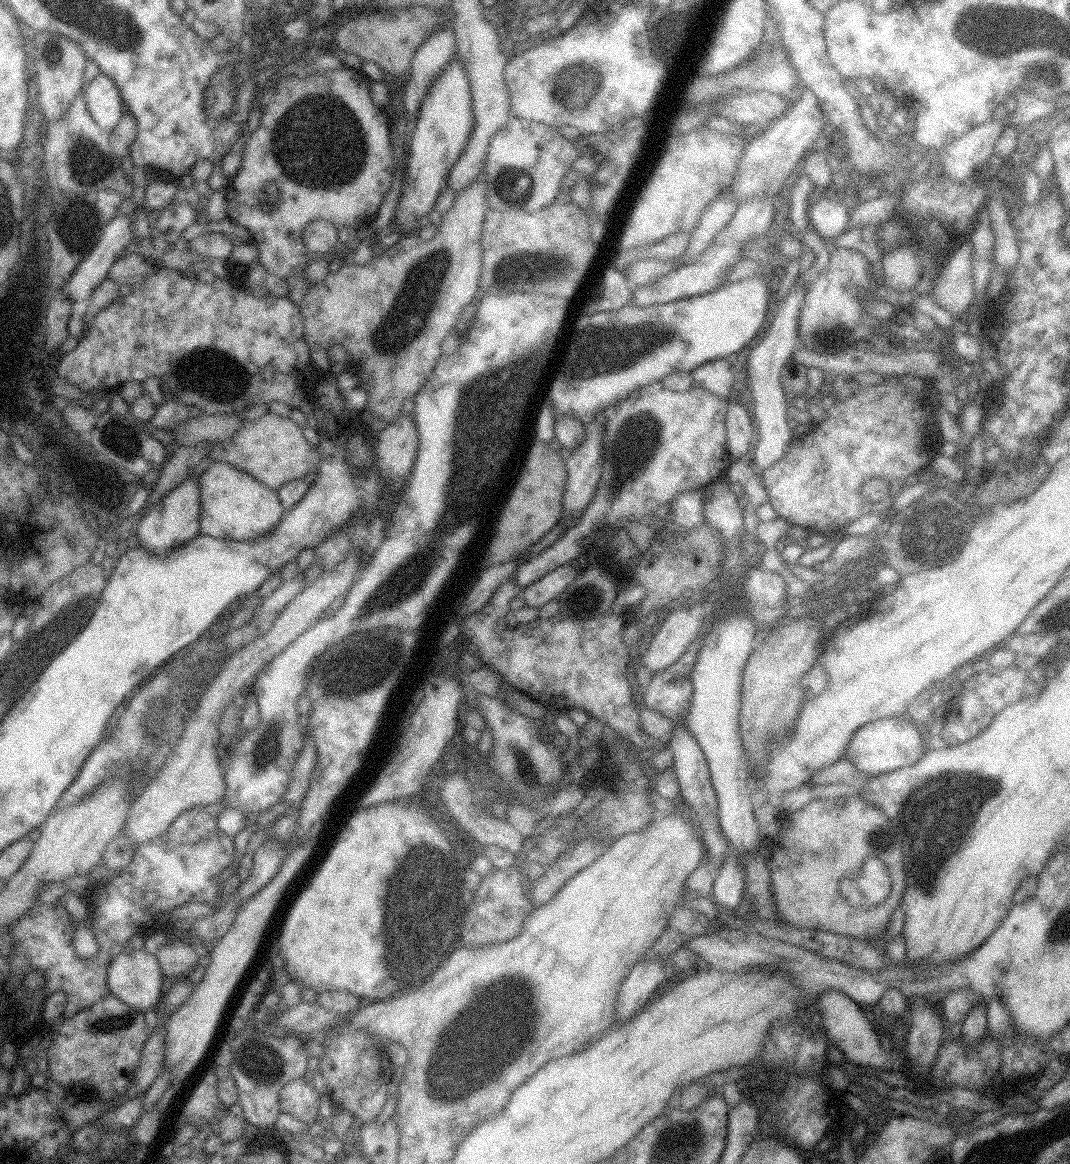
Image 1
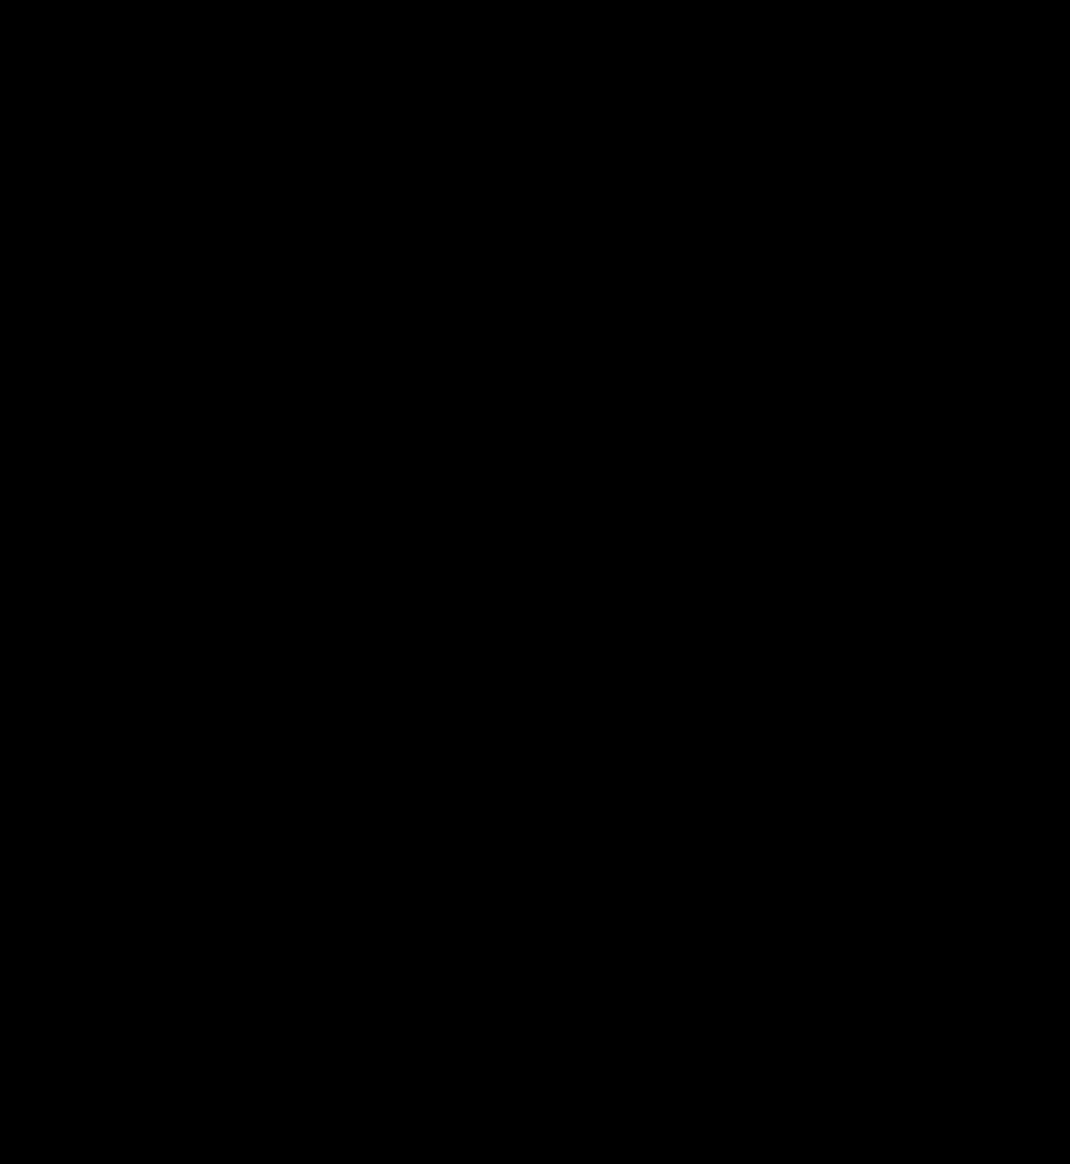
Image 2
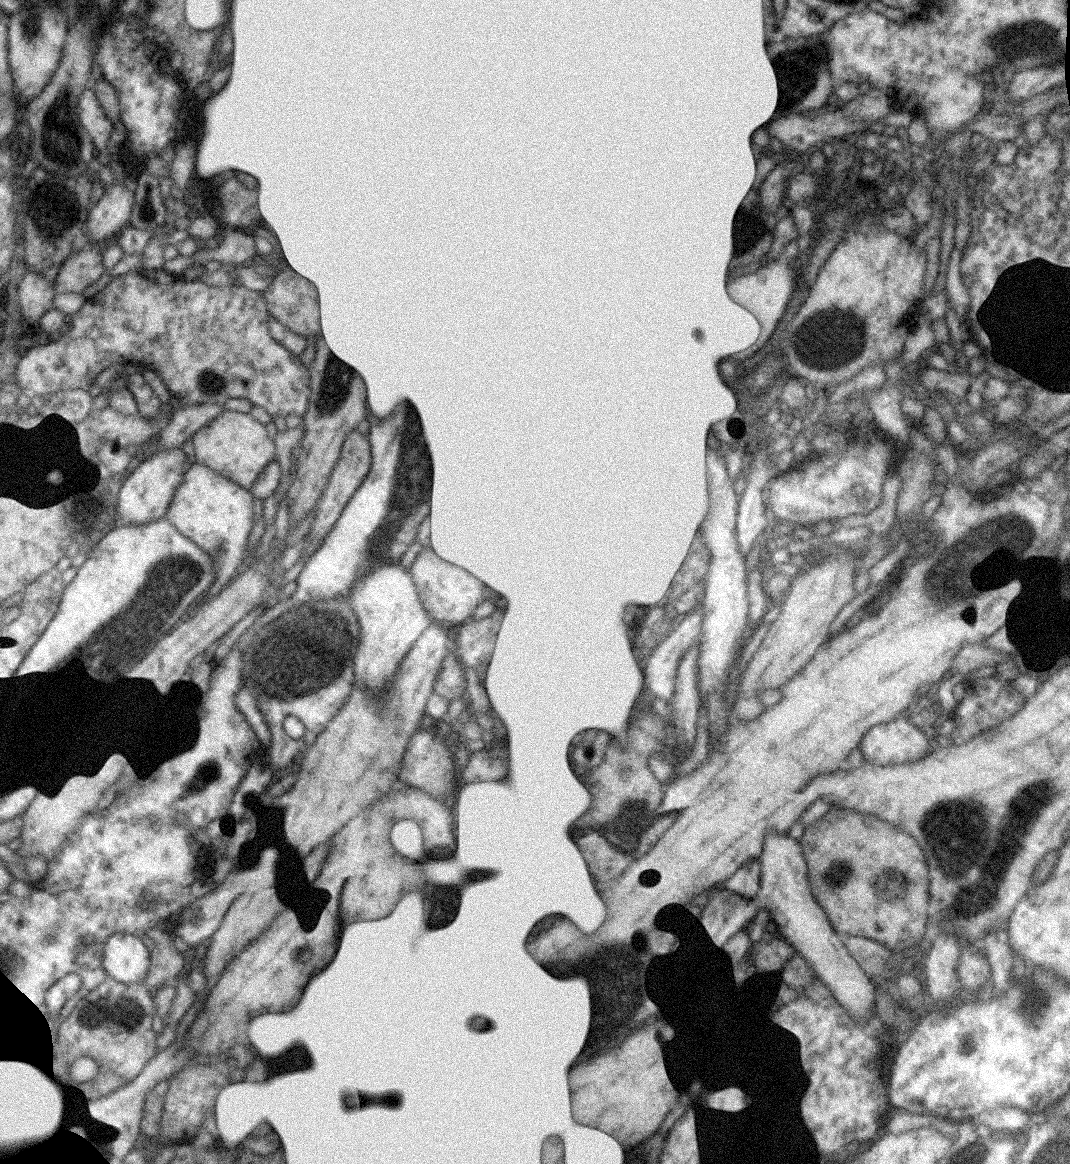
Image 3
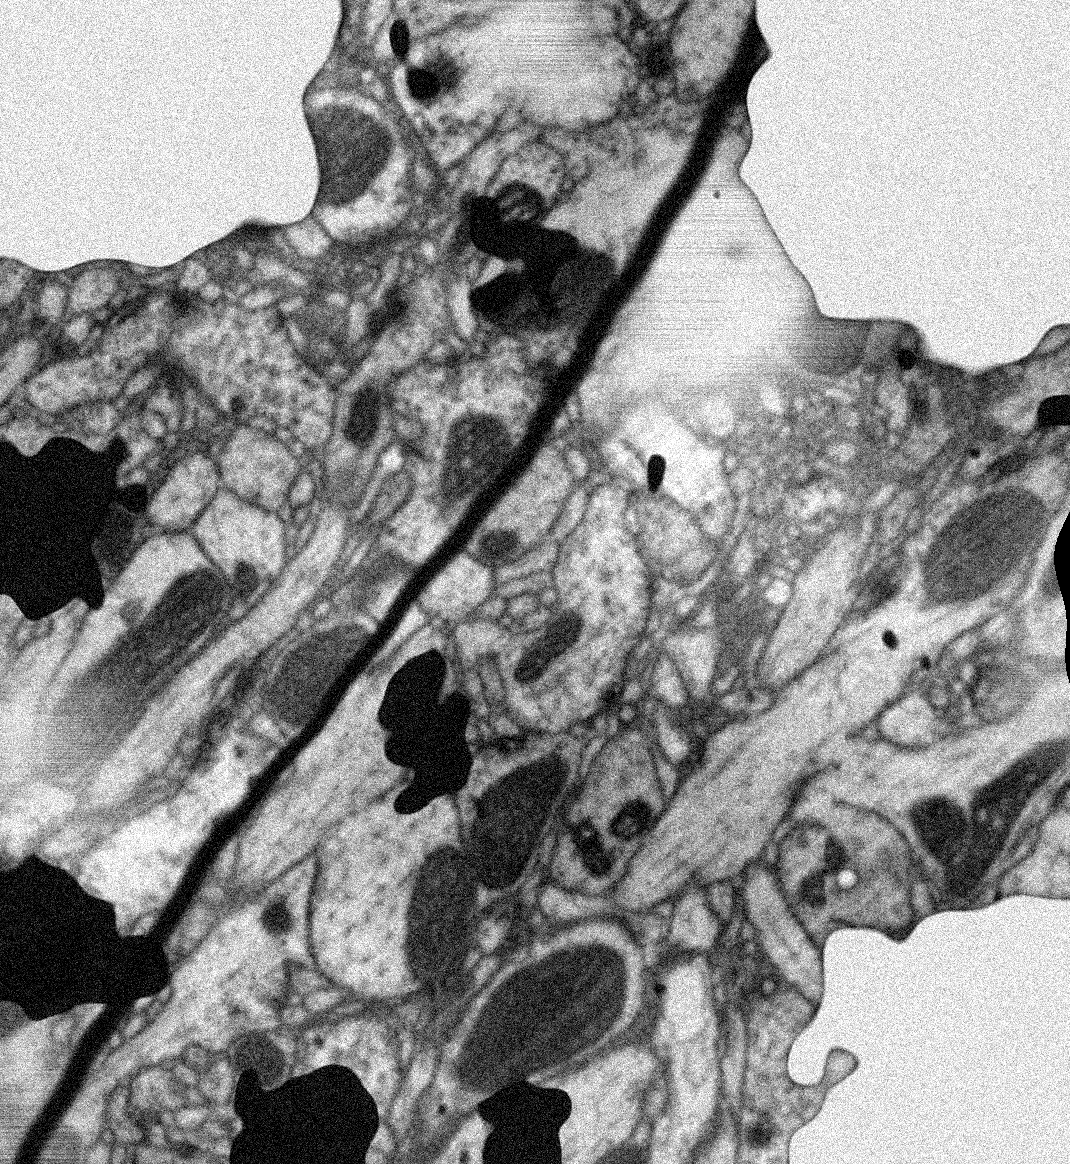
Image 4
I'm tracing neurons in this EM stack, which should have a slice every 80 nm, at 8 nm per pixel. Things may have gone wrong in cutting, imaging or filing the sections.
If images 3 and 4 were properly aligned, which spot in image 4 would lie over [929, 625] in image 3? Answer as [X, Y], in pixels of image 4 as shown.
[938, 603]

